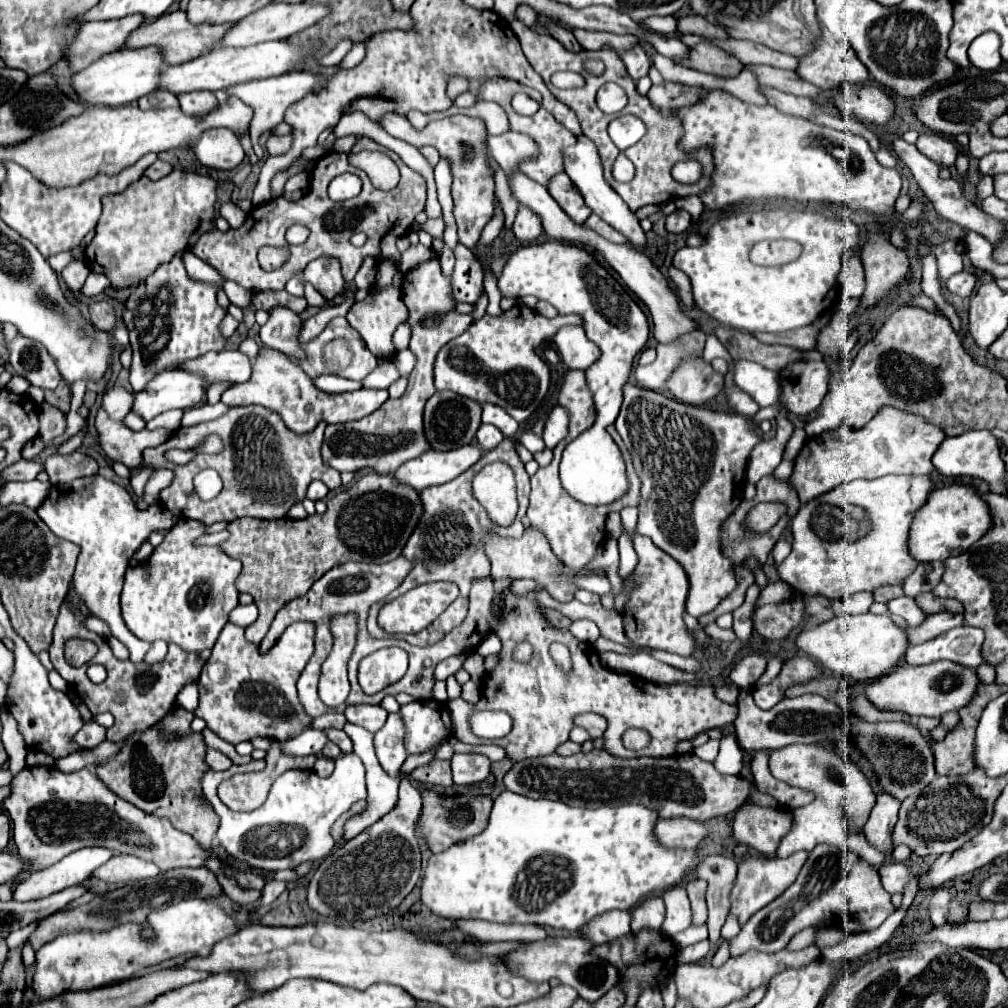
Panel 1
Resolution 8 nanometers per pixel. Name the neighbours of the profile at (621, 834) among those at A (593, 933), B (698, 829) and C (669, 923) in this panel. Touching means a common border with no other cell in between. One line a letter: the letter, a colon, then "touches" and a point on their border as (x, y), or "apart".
A: touches (601, 913)
B: touches (666, 846)
C: touches (671, 886)

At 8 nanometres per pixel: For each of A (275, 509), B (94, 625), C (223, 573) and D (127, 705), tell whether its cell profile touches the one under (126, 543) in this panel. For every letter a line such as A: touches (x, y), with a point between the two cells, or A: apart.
A: touches (168, 510)
B: touches (103, 622)
C: touches (121, 613)
D: touches (135, 662)

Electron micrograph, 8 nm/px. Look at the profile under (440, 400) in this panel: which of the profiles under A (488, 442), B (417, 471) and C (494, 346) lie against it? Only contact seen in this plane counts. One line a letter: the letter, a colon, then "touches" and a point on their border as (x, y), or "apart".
A: touches (476, 432)
B: touches (452, 449)
C: touches (461, 395)

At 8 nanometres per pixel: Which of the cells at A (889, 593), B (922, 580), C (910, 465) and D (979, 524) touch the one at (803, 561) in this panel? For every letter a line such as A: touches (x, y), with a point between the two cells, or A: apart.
A: touches (886, 584)
B: touches (910, 574)
C: touches (865, 478)
D: touches (909, 527)

